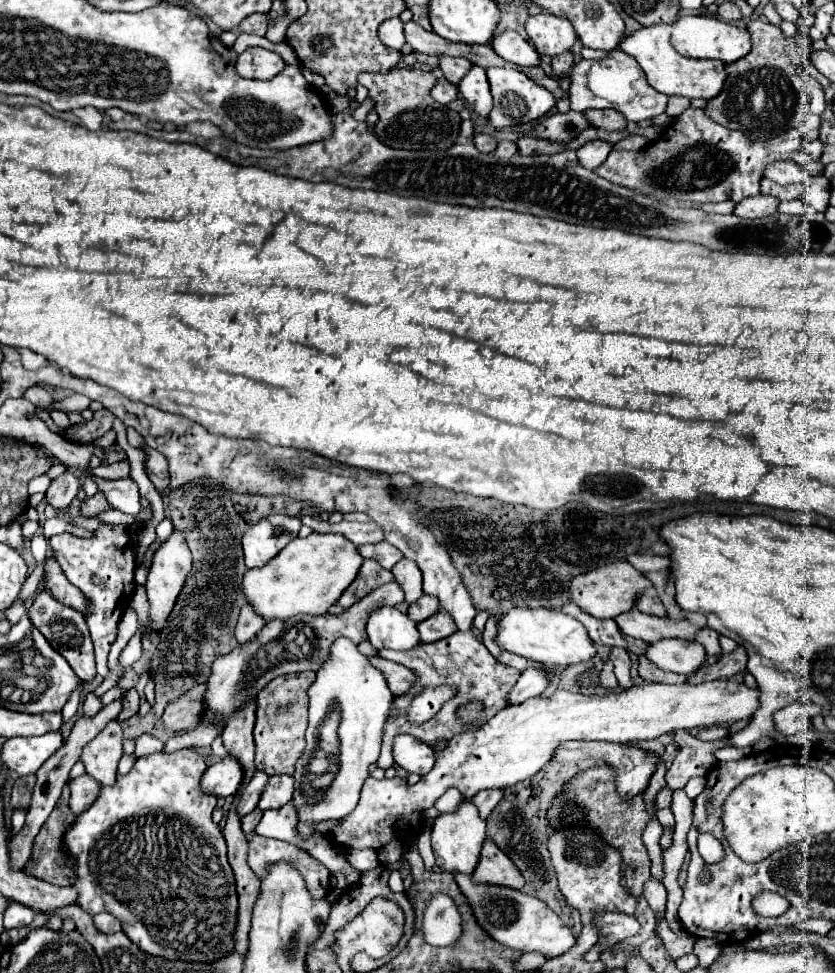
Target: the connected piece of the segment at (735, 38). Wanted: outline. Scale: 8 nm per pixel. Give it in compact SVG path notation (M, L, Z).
M680 16L672 24L672 46L682 56L690 58L716 58L724 64L736 62L750 52L750 34L736 24L712 16Z

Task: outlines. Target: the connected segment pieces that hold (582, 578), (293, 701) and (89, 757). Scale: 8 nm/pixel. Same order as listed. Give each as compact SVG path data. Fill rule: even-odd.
M616 560L600 568L594 568L592 572L572 578L568 586L568 594L570 594L570 602L574 602L582 612L596 618L616 618L618 614L628 612L634 606L638 592L650 586L652 582L644 574L640 574L632 564L628 564L626 560Z
M300 672L292 676L278 676L266 684L256 698L256 768L274 774L294 774L296 760L306 748L306 726L308 726L308 696L306 690L314 682L314 672Z
M112 720L94 740L90 740L82 750L82 762L88 774L102 786L112 786L116 782L116 768L122 756L122 728Z

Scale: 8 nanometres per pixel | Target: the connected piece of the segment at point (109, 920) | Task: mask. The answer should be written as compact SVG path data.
M108 912L96 914L94 916L94 924L96 924L96 928L100 928L100 932L106 932L106 934L114 934L114 932L120 930L120 922Z

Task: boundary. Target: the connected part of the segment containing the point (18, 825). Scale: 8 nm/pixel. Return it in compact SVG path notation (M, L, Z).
M15 809L12 814L12 836L16 836L25 824L27 811L24 809Z

